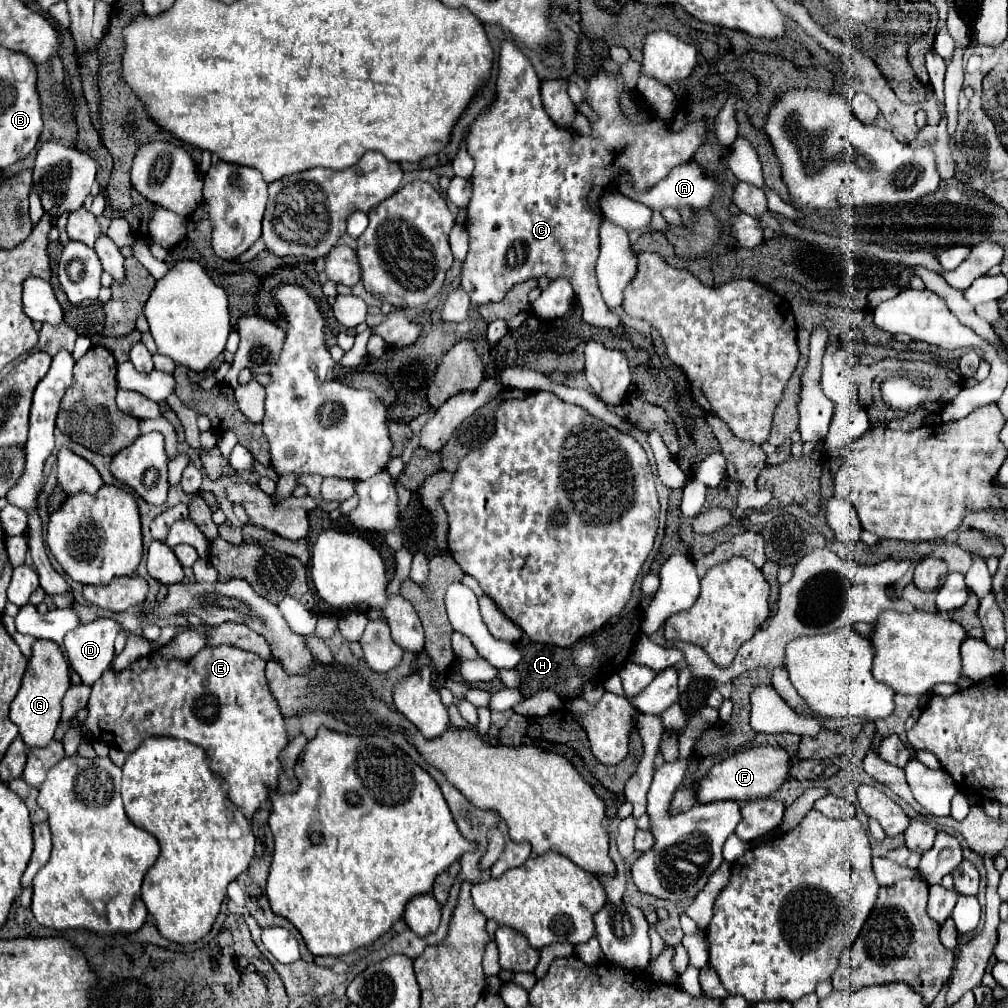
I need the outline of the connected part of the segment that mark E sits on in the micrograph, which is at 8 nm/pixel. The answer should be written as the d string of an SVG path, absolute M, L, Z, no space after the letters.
M228 645L204 647L186 663L150 653L130 663L124 671L108 669L100 681L92 685L86 727L94 739L100 739L110 747L116 745L124 753L132 753L146 737L154 735L184 739L202 747L212 759L212 769L228 781L232 803L240 807L246 819L252 819L262 803L270 799L270 793L278 791L278 773L282 771L280 753L290 743L278 701L268 689L264 667L266 661L256 653Z

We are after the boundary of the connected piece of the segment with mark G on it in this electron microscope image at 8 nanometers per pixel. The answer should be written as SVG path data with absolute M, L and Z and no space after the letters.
M38 639L36 645L32 647L32 659L28 661L22 687L14 697L14 703L10 705L10 719L14 725L18 725L20 737L30 749L44 747L54 739L56 727L60 723L60 713L62 713L60 703L68 687L70 687L70 665L60 645L46 639Z

